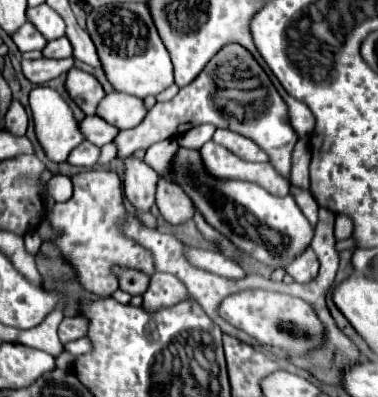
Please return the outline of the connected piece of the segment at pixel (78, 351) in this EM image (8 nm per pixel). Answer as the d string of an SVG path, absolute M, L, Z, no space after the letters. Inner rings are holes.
M86 337L76 339L76 341L72 341L72 343L66 343L66 345L64 345L64 351L72 353L72 355L82 355L82 353L90 351L90 341L88 341Z

